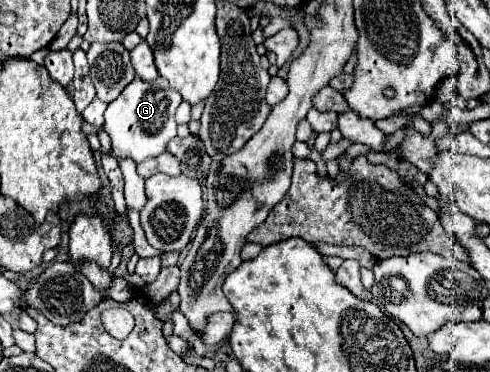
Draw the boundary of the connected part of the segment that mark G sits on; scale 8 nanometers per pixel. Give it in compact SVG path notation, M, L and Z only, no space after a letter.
M135 78L105 110L105 124L103 130L111 138L111 152L117 160L131 158L135 164L141 164L147 158L155 158L167 150L169 140L177 136L177 122L175 110L183 102L181 94L169 88L167 80L153 80L143 82Z

